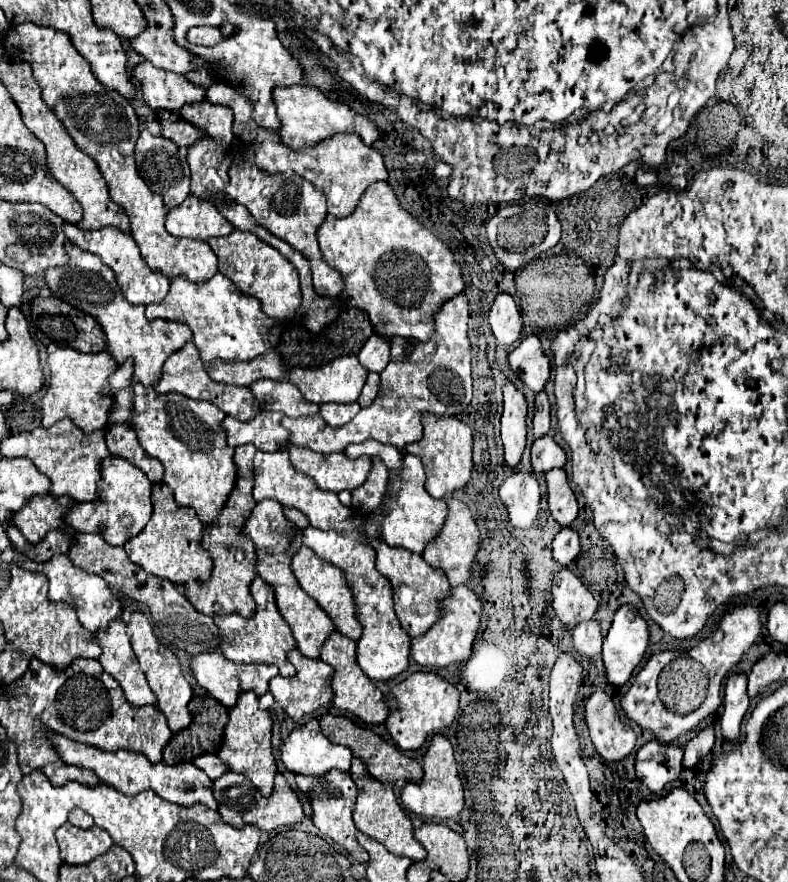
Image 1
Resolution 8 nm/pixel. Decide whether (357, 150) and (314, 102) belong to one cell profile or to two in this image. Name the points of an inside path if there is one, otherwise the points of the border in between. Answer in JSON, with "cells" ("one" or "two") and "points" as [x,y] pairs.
{"cells":"two","points":[[302,148],[316,145],[317,143],[323,141],[323,139],[328,139],[329,137],[338,134],[357,134],[365,142],[365,145],[373,146]]}

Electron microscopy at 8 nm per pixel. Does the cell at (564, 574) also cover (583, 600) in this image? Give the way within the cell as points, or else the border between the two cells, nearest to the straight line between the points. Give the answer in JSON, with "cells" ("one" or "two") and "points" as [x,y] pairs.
{"cells":"one","points":[[565,592]]}

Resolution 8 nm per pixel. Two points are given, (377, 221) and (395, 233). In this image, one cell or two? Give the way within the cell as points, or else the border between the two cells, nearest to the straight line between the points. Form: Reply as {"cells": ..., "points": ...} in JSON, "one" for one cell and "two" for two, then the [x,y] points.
{"cells":"one","points":[[386,226]]}

